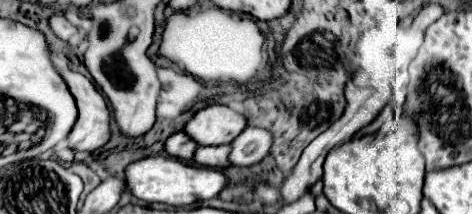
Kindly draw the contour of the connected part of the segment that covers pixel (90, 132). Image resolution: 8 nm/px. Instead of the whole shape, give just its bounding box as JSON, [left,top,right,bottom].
[60,69,110,151]

